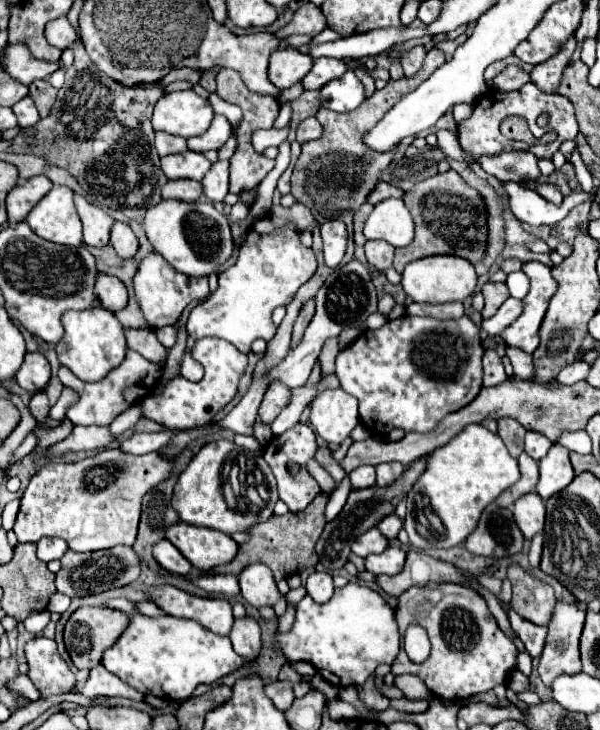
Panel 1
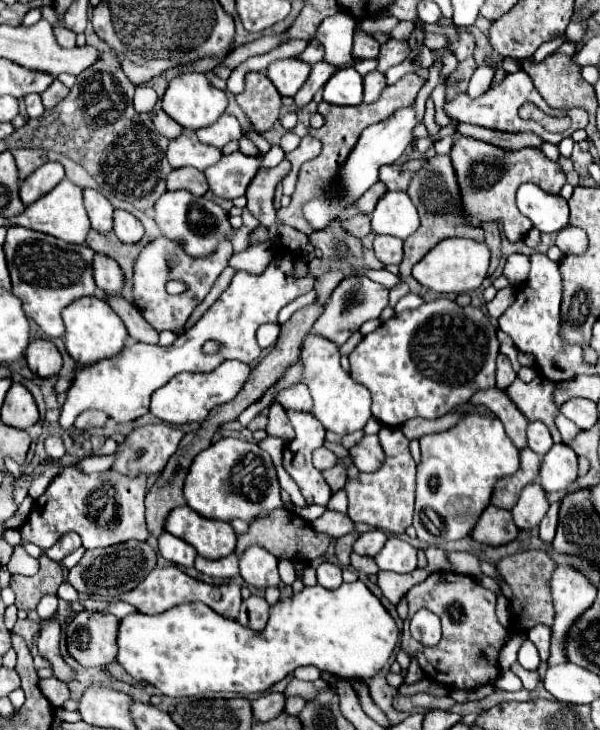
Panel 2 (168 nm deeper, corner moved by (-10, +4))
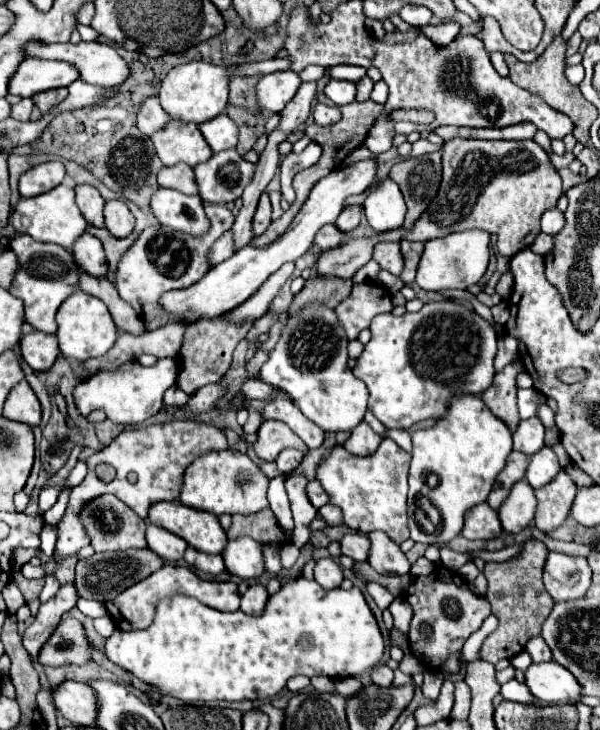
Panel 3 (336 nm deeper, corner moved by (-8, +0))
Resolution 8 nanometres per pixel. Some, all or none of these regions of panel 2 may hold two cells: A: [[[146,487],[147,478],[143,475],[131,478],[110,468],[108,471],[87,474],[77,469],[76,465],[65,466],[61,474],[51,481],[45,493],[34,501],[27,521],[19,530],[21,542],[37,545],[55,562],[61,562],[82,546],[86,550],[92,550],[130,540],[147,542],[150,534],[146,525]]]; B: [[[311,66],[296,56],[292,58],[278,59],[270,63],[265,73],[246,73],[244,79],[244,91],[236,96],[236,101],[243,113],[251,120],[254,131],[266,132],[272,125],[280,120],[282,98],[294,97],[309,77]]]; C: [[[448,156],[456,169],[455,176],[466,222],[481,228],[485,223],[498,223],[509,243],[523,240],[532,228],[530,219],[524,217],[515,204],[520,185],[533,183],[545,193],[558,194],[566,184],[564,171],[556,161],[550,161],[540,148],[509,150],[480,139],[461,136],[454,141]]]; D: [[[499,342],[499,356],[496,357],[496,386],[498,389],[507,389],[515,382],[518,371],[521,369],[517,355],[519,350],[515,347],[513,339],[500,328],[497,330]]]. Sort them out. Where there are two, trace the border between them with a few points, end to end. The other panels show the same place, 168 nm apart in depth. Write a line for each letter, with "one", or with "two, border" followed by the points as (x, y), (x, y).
A: two, border (82, 545), (78, 534), (74, 530), (68, 530), (45, 551)
B: two, border (265, 73), (265, 76), (282, 97)
C: one
D: two, border (499, 352), (510, 362), (516, 376)

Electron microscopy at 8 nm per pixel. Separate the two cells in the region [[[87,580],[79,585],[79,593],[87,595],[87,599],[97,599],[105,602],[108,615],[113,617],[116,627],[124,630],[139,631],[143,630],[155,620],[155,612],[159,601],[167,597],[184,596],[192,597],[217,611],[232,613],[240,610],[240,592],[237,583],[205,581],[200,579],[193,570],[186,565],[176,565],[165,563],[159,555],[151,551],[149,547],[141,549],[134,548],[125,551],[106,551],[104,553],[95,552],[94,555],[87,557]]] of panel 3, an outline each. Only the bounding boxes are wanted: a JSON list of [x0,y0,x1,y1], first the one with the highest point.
[[79,547,165,602],[105,563,240,631]]

